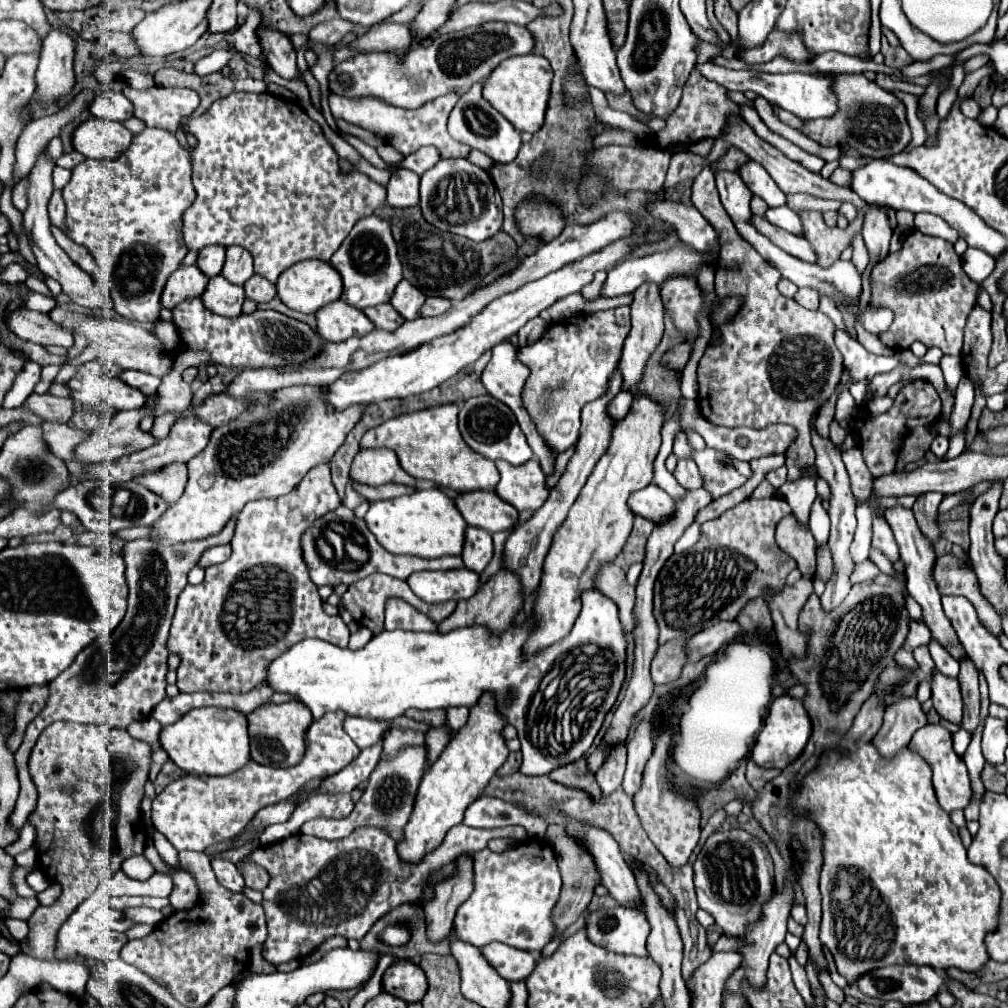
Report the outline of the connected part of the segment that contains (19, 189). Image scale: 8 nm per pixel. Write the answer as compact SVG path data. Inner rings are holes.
M23 178L16 188L12 190L12 203L16 210L24 212L26 210L26 204L28 204L28 198L26 198L26 184L28 184L28 178Z

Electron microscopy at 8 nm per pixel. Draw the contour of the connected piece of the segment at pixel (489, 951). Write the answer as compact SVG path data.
M492 942L484 948L480 948L480 952L488 960L488 964L492 968L496 968L496 972L508 982L528 978L536 966L536 960L532 958L532 954L512 948L508 944Z

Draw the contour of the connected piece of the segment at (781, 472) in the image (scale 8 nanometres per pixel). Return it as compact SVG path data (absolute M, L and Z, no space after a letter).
M782 466L782 468L776 468L776 470L770 470L768 474L766 474L766 480L774 486L774 488L780 488L784 482L786 482L786 468Z

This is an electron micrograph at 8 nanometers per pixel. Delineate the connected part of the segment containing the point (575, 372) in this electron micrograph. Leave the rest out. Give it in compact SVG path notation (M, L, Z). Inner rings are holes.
M622 306L572 316L564 320L564 324L550 324L534 344L518 350L516 358L530 368L530 376L522 390L522 404L538 434L556 456L576 444L582 408L608 392L626 336L628 306Z

